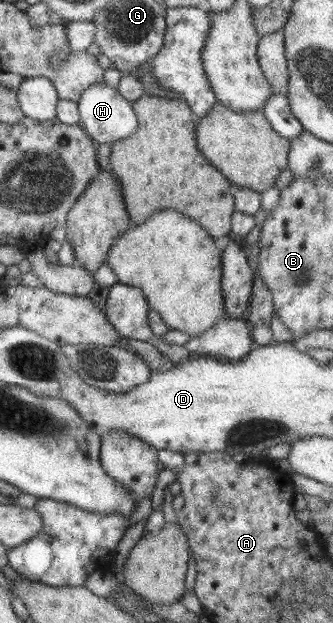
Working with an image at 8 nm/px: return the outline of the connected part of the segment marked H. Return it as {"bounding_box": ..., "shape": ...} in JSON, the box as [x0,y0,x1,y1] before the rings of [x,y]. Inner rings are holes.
{"bounding_box":[76,83,136,145],"shape":[[[104,83],[90,85],[76,101],[79,112],[79,126],[96,145],[112,143],[130,137],[136,131],[136,116],[132,103],[125,101],[114,86]]]}

